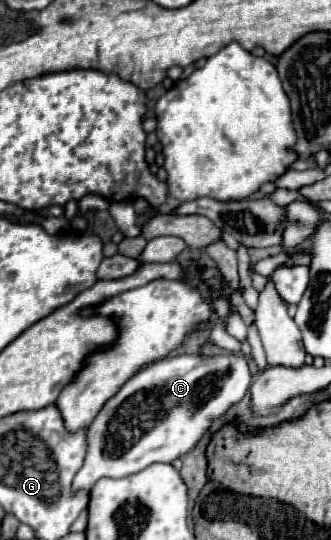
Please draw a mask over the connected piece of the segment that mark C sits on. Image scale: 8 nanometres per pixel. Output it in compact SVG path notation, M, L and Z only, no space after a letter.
M180 355L160 359L146 369L138 371L132 379L128 379L114 397L106 401L100 413L94 417L88 427L86 441L86 459L82 469L76 473L72 481L72 491L92 491L92 485L102 477L128 477L152 463L172 463L174 459L186 455L200 437L208 431L214 419L222 417L234 403L238 403L252 383L252 375L248 371L246 359L242 355L232 357L202 357L202 355Z

